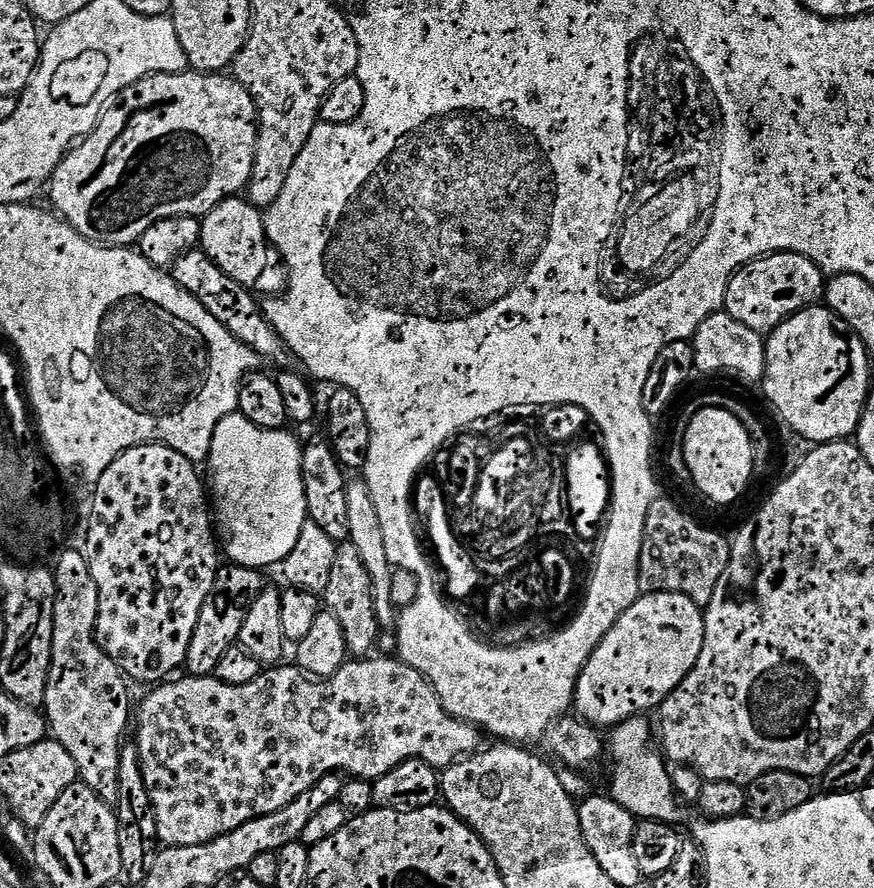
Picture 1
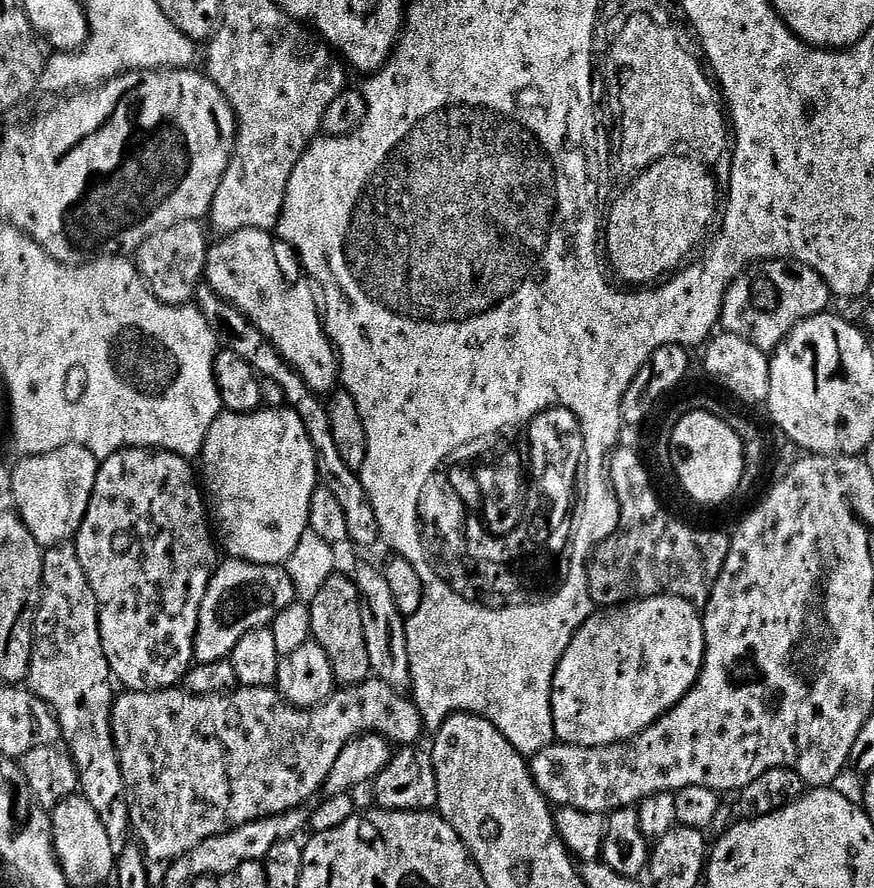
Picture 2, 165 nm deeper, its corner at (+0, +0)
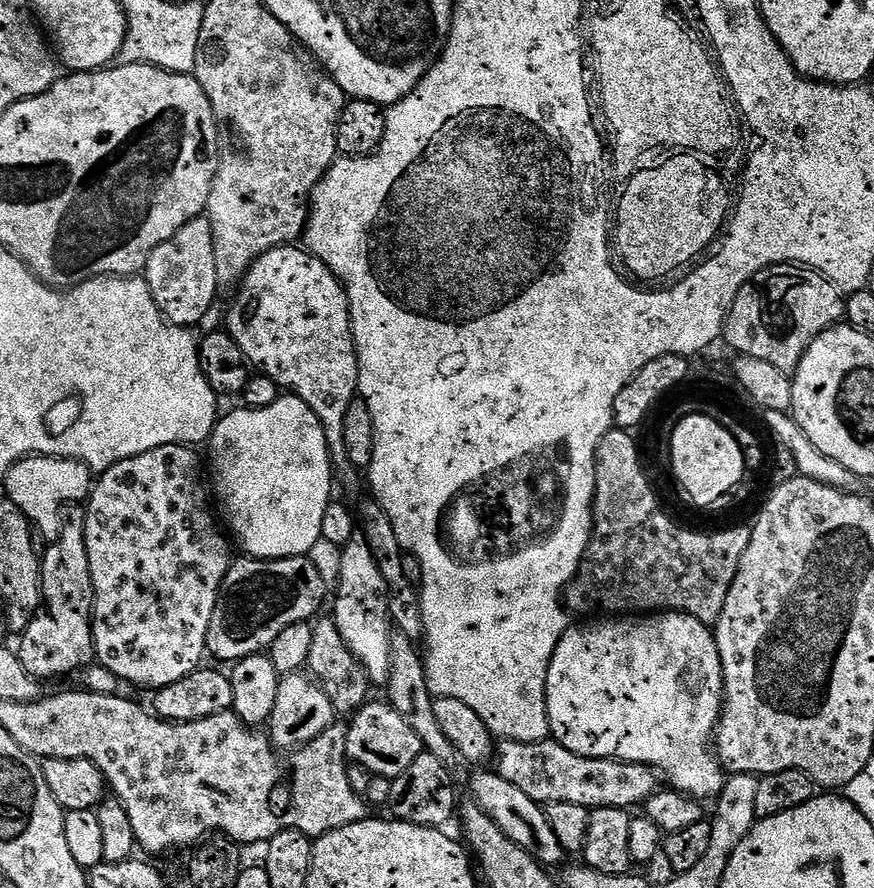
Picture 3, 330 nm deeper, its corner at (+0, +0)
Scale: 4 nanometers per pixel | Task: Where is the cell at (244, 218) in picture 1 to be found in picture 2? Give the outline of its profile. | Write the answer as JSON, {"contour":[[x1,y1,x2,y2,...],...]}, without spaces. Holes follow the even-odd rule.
{"contour":[[244,228,241,232,225,235,221,244,213,243,208,249,207,283,228,303,239,308,240,312,263,333,265,339,271,342,277,353,300,373,301,379,313,393,331,393,337,387,342,364,324,328,320,310,322,290,316,281,308,281,294,270,297,262,300,262,295,248,281,240,276,241,272,236,273,233,269,229]]}

